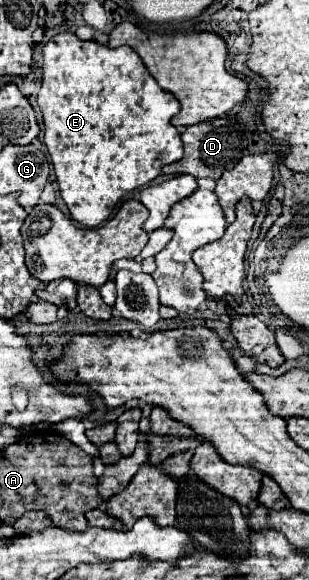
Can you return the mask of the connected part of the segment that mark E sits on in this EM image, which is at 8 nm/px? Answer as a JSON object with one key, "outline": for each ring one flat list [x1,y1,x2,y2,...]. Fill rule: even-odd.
{"outline":[[60,32,44,46,42,88,38,92,38,106,42,110,50,160,72,218,86,228,100,226,110,218,120,198,154,180,162,166,182,158,182,140,178,130,170,124,172,116,180,112,180,102,174,94,162,90,148,74,144,62,130,46,108,48,96,40,80,40,74,32]]}

